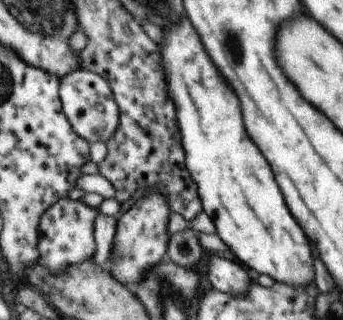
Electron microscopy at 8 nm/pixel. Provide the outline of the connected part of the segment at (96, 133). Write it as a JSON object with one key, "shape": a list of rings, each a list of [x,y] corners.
{"shape":[[[78,69],[60,79],[60,101],[71,126],[85,141],[105,143],[117,129],[118,107],[107,82],[93,72]]]}

